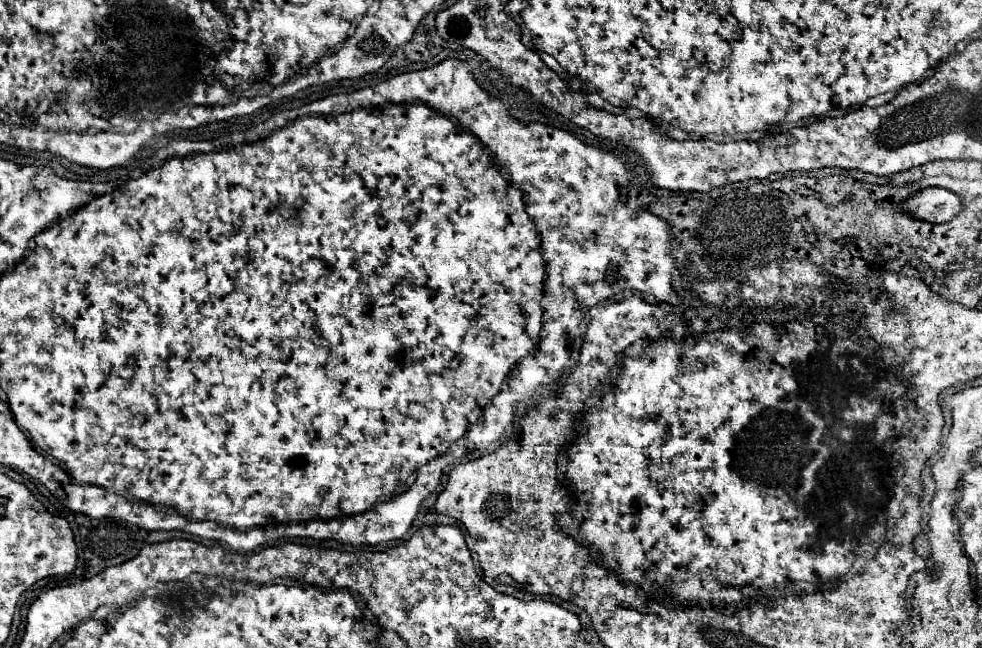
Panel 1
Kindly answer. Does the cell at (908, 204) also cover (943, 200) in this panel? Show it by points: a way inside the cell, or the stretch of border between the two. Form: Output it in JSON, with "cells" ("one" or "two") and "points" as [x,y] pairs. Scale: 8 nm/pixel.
{"cells":"one","points":[[939,199]]}

